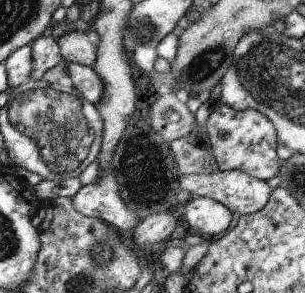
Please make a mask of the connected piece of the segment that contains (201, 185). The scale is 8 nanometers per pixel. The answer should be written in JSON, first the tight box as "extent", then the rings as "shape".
{"extent":[179,169,272,215],"shape":[[[231,169],[231,171],[220,171],[209,175],[181,175],[179,177],[181,192],[188,195],[203,196],[225,205],[232,213],[249,215],[260,211],[269,202],[272,189],[267,181],[256,179],[247,175],[245,171]]]}

